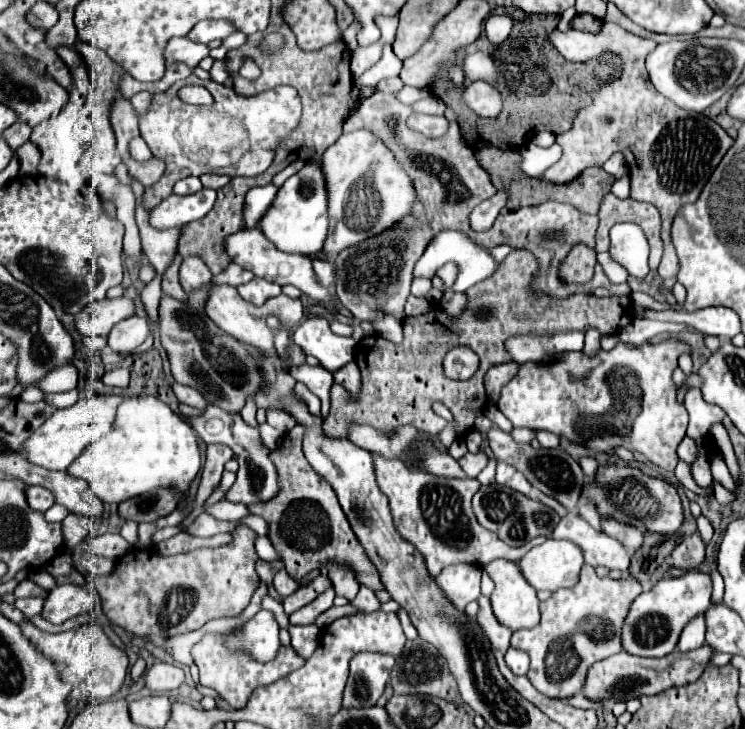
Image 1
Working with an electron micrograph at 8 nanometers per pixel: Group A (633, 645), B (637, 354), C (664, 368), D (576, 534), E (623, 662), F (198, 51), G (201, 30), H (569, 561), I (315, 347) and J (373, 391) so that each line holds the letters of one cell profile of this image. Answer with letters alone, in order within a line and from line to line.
A
B C
D
E
F
G
H
I
J

